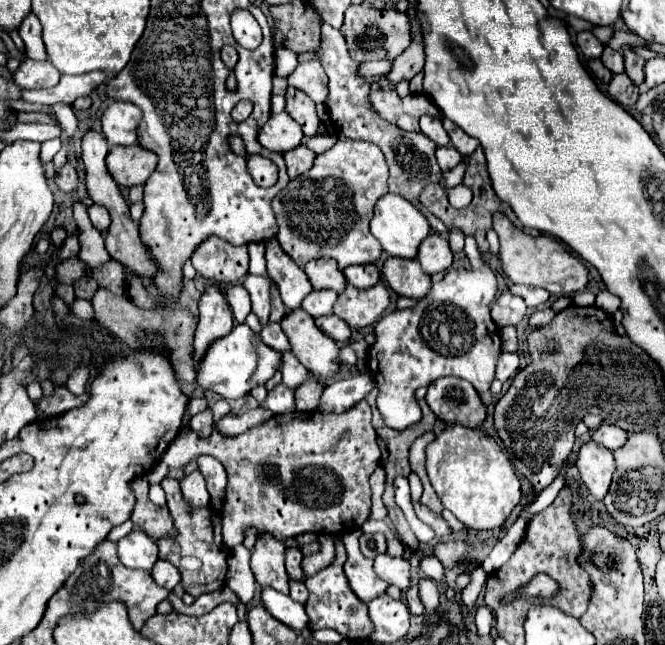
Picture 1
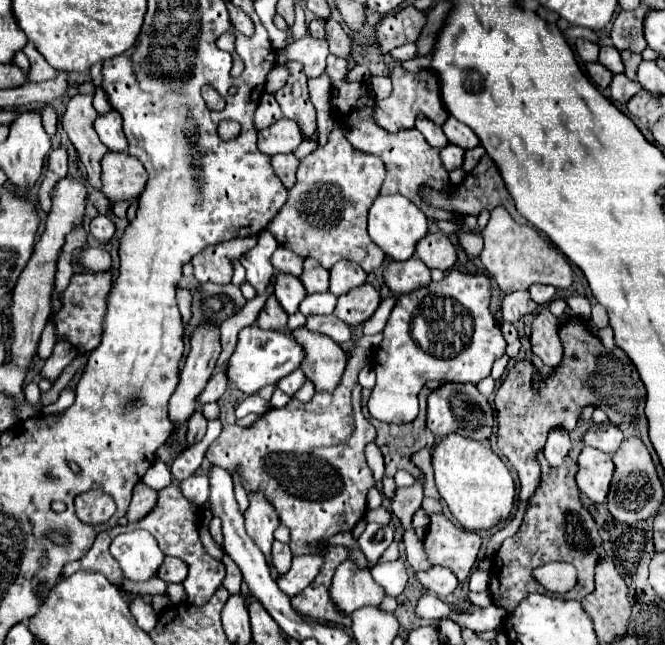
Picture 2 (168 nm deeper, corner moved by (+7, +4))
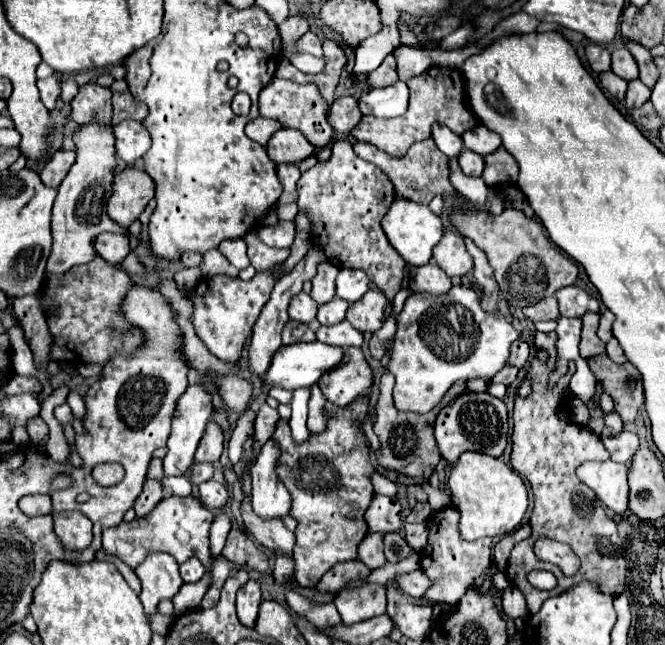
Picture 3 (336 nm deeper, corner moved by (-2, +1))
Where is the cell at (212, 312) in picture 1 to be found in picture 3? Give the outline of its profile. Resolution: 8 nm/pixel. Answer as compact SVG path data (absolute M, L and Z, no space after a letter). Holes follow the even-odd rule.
M194 383L190 385L184 395L180 397L176 411L172 415L172 433L168 439L168 455L164 457L164 475L184 475L192 463L194 463L194 451L198 447L198 441L204 433L206 423L212 417L212 395L208 393L208 389L202 383Z

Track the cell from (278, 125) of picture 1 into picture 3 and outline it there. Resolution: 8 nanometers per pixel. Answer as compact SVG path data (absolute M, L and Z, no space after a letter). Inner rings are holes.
M280 129L268 141L266 151L274 163L300 163L314 153L314 145L298 129Z

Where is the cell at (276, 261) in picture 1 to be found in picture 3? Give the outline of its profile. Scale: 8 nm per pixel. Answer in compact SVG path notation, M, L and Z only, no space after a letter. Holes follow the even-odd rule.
M302 291L292 299L288 307L288 315L298 323L310 323L316 317L316 309L318 309L318 303L308 293Z

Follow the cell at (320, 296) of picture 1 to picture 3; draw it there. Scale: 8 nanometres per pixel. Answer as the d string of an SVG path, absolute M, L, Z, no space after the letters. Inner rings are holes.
M336 297L336 299L332 299L332 301L328 301L328 303L324 303L324 305L318 307L318 317L316 319L322 325L334 325L334 323L344 321L346 309L348 309L348 303L344 299Z

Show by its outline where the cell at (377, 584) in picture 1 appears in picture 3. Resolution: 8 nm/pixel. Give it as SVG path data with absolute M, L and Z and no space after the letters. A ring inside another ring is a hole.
M364 583L338 591L334 605L344 625L354 625L364 619L386 613L386 587L380 583Z

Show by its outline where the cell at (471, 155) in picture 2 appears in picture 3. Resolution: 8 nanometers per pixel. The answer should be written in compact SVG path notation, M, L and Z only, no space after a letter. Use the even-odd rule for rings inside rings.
M500 147L498 151L484 157L482 179L486 181L486 185L498 185L504 181L514 183L516 175L518 175L516 161L512 161L512 155L506 155L504 147Z

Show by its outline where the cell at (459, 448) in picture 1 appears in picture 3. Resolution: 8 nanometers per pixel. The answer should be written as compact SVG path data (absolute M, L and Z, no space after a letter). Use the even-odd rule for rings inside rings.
M474 451L462 453L450 471L448 487L452 491L452 507L460 511L460 533L466 541L500 537L514 531L528 507L524 481L498 457L488 457Z

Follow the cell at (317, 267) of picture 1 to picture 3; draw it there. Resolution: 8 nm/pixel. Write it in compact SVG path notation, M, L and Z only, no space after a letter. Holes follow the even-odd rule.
M324 261L318 265L316 277L312 279L312 299L322 305L328 303L336 297L336 275L338 275L338 267L334 267L332 263Z

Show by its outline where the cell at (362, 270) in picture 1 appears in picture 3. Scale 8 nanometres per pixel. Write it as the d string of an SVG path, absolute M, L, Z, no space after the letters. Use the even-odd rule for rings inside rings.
M340 269L336 279L336 295L348 303L358 301L370 287L370 279L362 269Z

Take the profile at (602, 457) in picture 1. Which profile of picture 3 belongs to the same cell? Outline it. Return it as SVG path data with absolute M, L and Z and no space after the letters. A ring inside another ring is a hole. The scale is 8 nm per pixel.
M588 461L578 467L578 479L614 513L628 509L628 467L616 461Z

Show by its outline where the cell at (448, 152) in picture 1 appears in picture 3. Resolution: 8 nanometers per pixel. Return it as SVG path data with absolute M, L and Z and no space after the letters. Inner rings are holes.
M464 149L458 157L458 165L462 169L464 175L482 175L482 169L484 169L484 159L478 155L478 153L472 153L468 149Z

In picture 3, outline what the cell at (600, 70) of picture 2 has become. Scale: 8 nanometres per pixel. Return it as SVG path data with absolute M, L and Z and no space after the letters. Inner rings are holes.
M606 71L606 73L600 73L600 85L610 93L614 95L616 99L624 99L626 95L626 81L620 79L618 75L614 75L612 71Z

